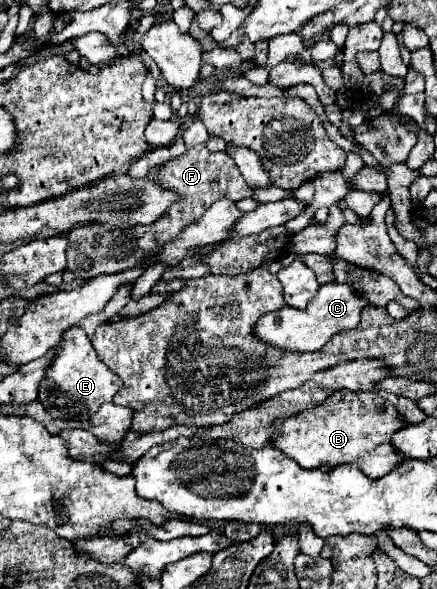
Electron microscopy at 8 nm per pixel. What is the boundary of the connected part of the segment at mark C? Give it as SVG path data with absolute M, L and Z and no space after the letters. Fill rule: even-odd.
M330 282L330 284L320 286L316 298L304 310L284 306L282 310L264 314L254 324L252 336L258 342L272 344L284 352L314 352L314 350L320 350L332 334L336 334L340 330L356 328L360 322L360 312L364 306L366 306L366 302L362 298L358 298L348 284Z

